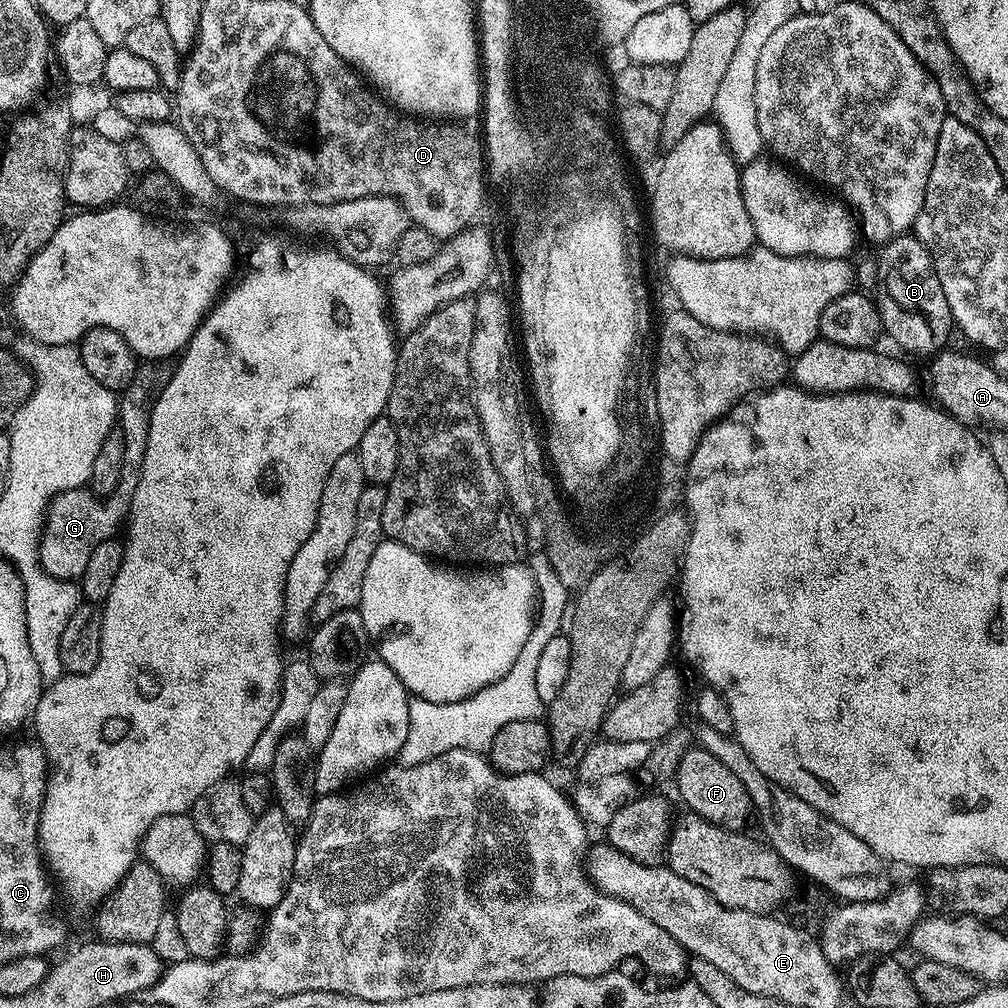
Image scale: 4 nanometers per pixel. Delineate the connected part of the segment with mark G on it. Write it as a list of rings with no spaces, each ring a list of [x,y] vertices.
[[[144,366],[137,371],[130,386],[118,396],[118,430],[124,435],[126,454],[124,455],[124,473],[118,486],[111,494],[102,497],[96,495],[91,487],[66,490],[57,496],[50,505],[46,517],[44,534],[40,544],[40,560],[50,575],[60,580],[76,580],[86,570],[90,554],[98,542],[113,539],[116,531],[121,531],[128,515],[128,506],[138,486],[138,476],[142,458],[146,454],[146,438],[150,434],[150,414],[152,402],[162,384],[162,375],[156,366]]]

